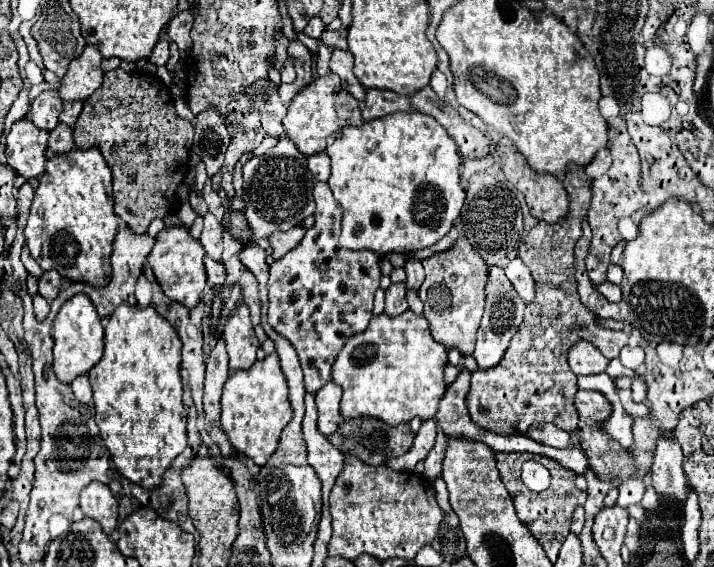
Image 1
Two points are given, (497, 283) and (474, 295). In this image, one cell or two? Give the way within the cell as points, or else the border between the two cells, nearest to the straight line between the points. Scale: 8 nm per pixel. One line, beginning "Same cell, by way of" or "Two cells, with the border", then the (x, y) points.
Two cells, with the border (472, 355), (475, 350), (477, 331), (485, 308), (485, 287), (487, 284), (489, 267)

